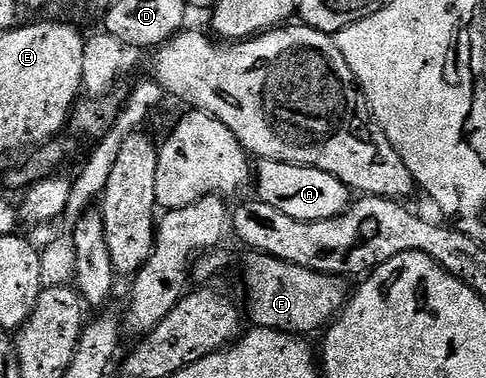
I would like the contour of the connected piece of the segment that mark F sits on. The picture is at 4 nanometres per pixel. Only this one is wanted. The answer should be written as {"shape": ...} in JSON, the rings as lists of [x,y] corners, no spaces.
{"shape":[[[257,251],[249,254],[242,269],[242,281],[246,284],[248,317],[255,326],[263,329],[278,329],[282,333],[310,335],[325,330],[334,318],[346,308],[347,282],[328,273],[317,273]]]}

